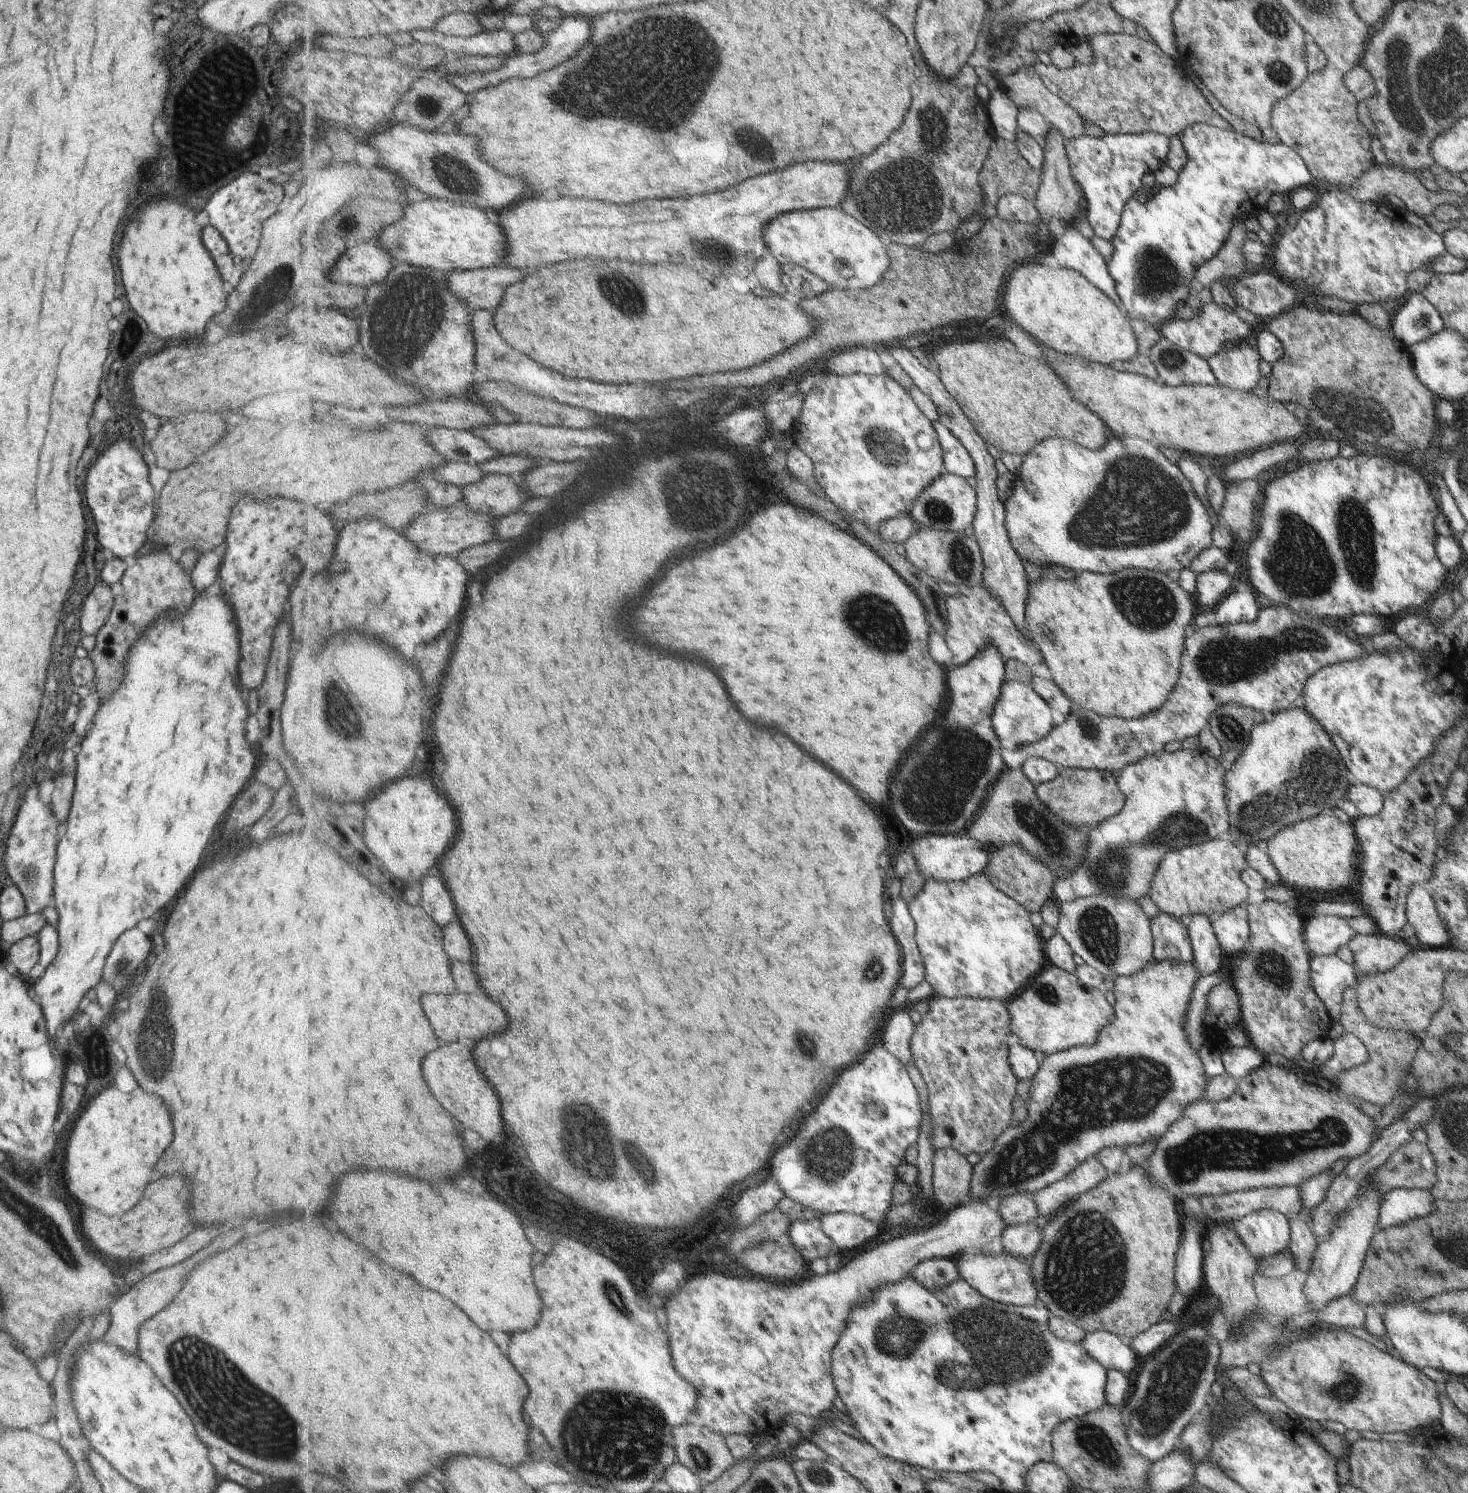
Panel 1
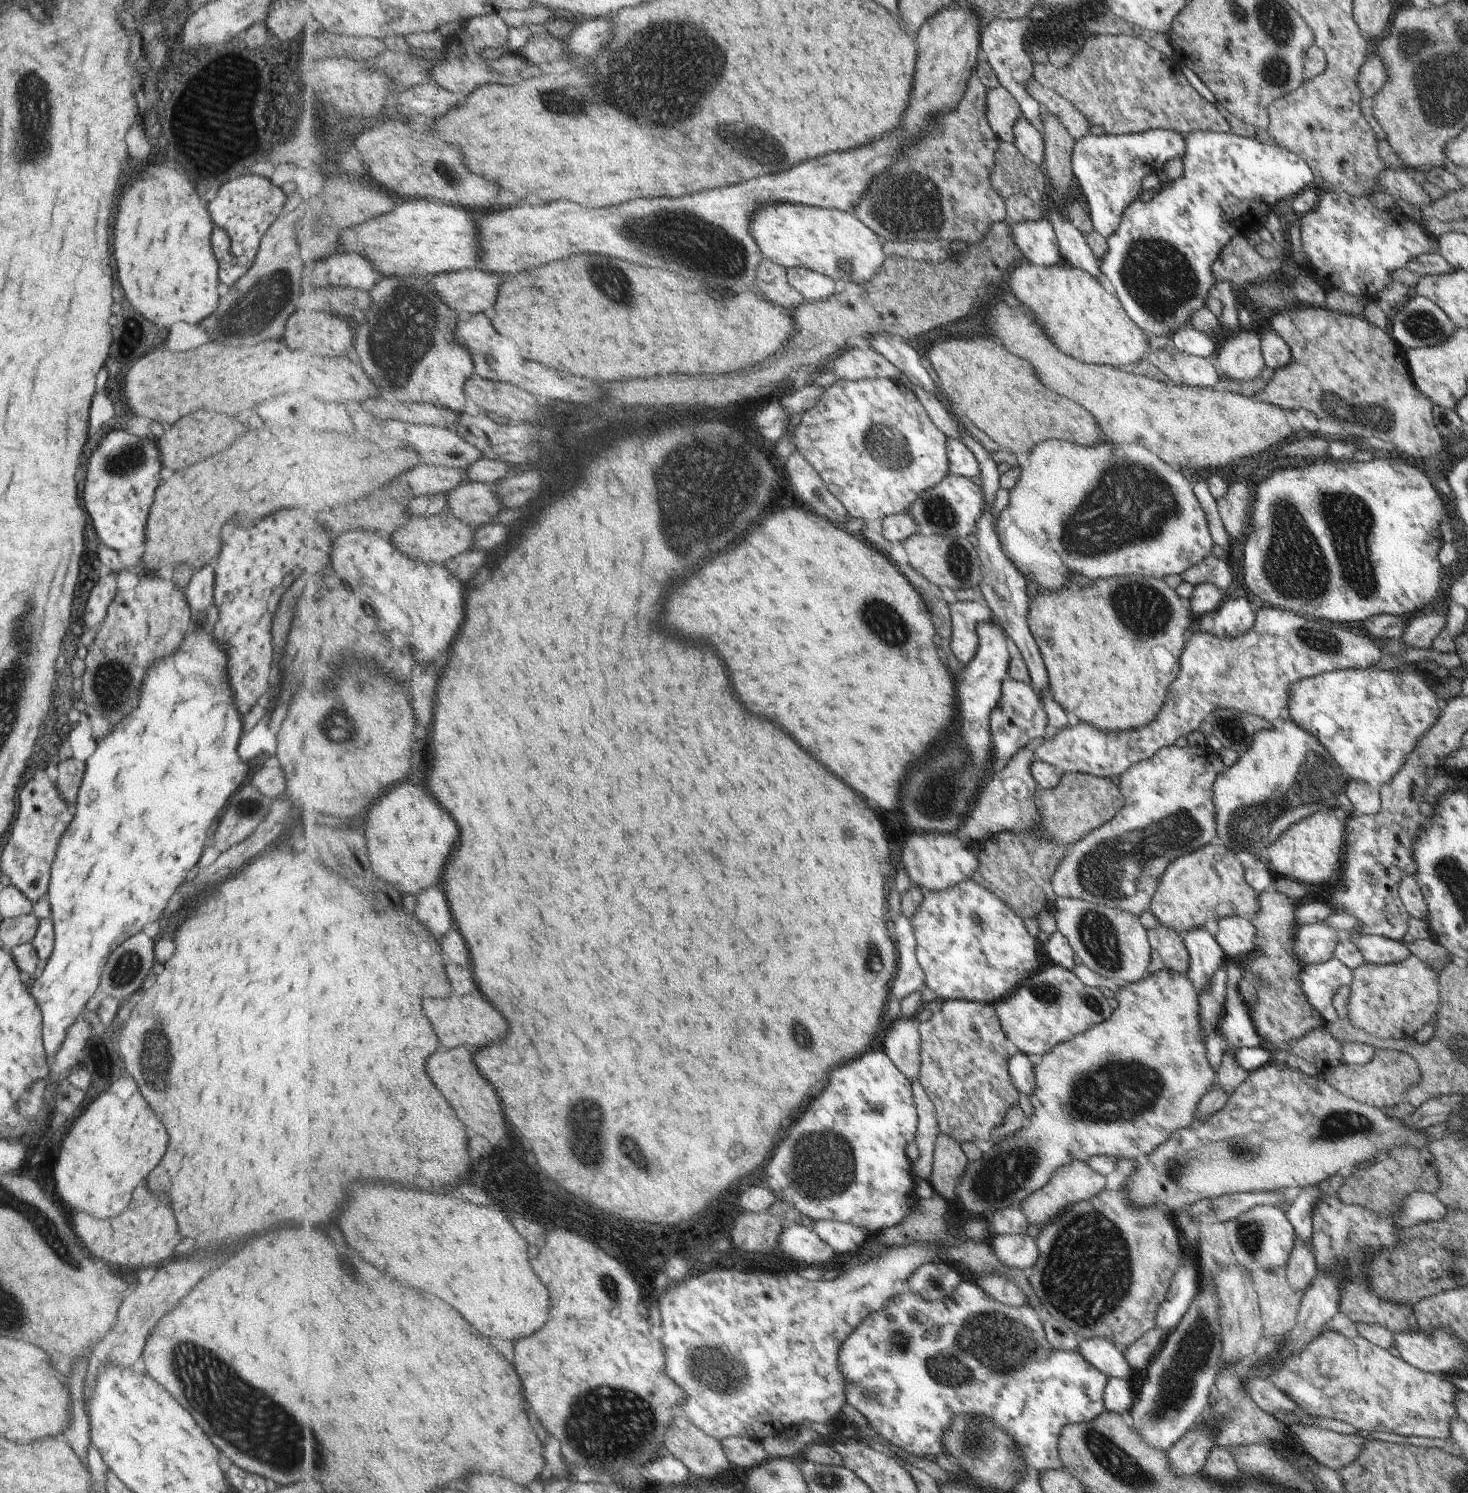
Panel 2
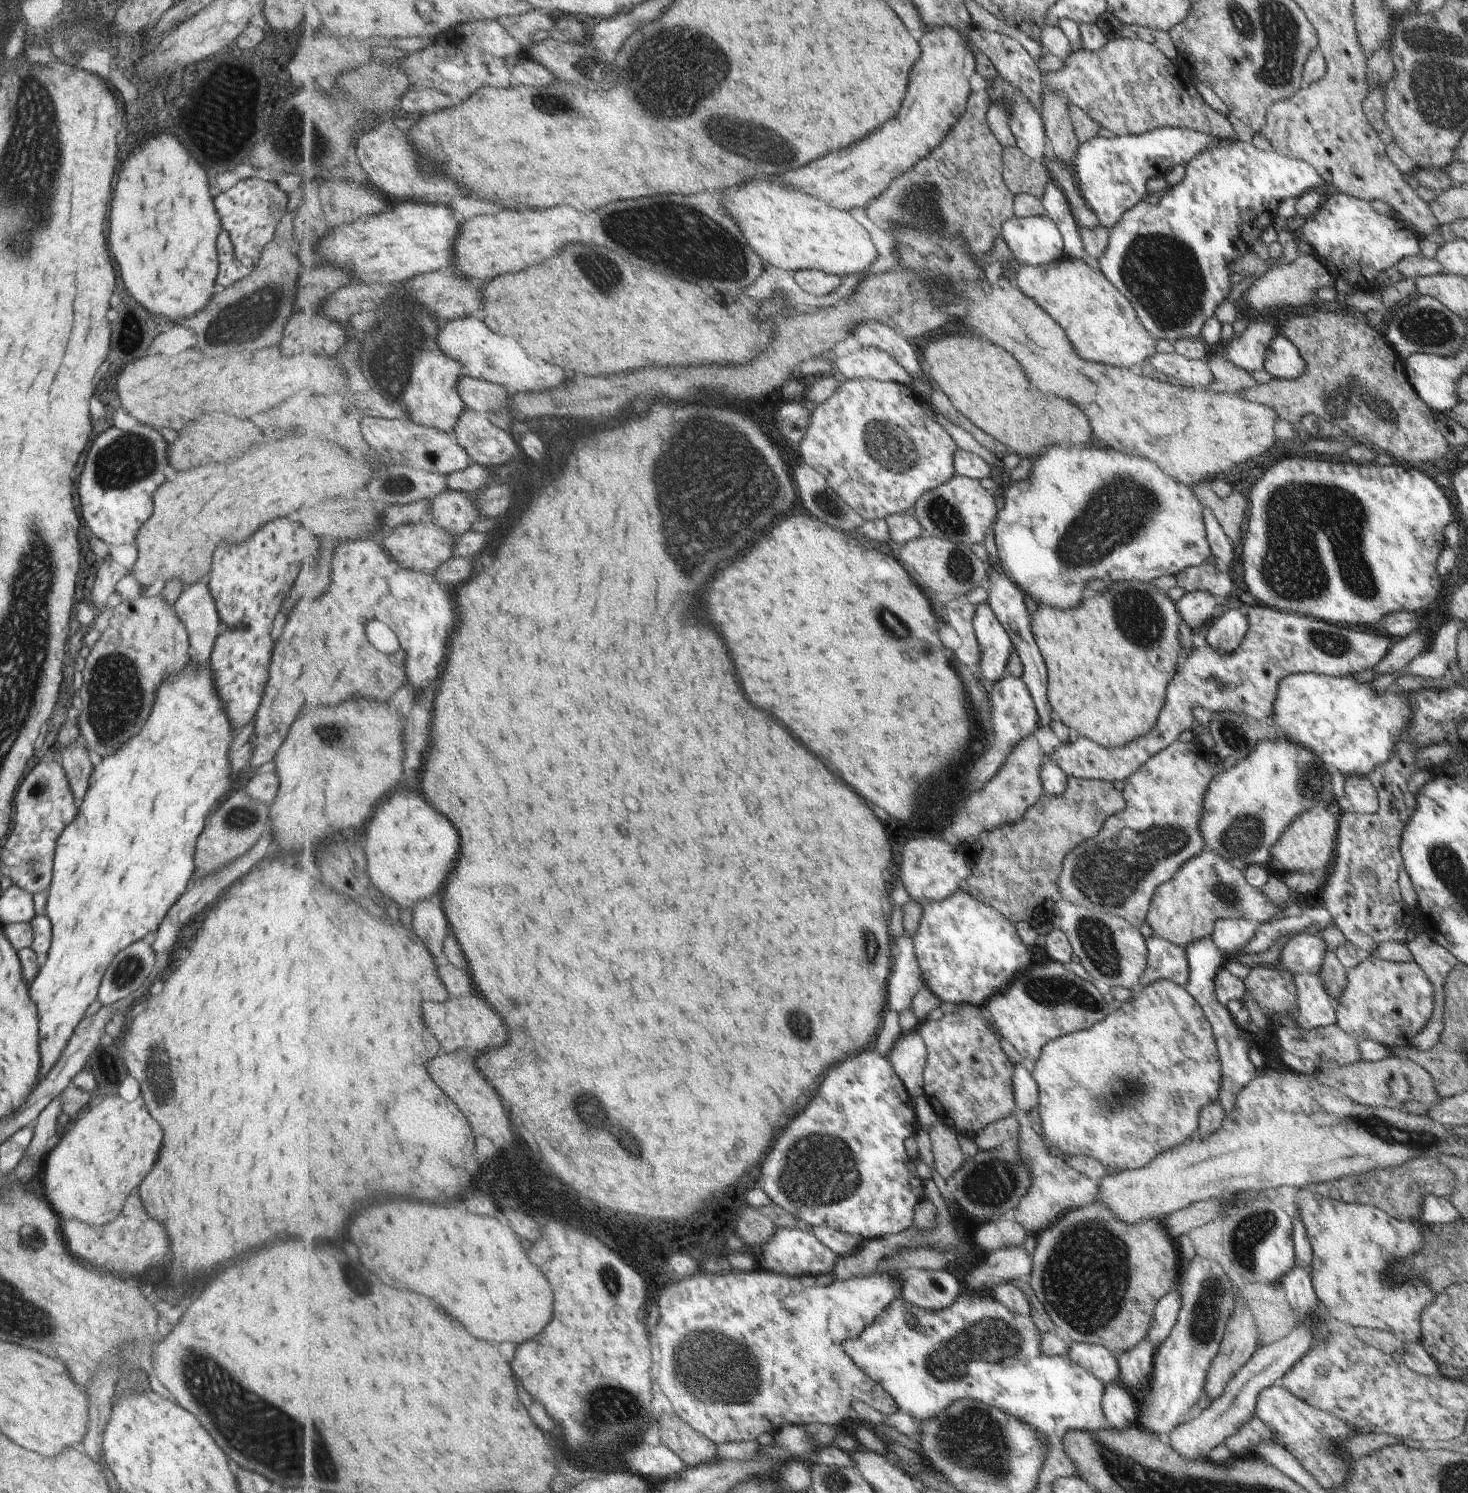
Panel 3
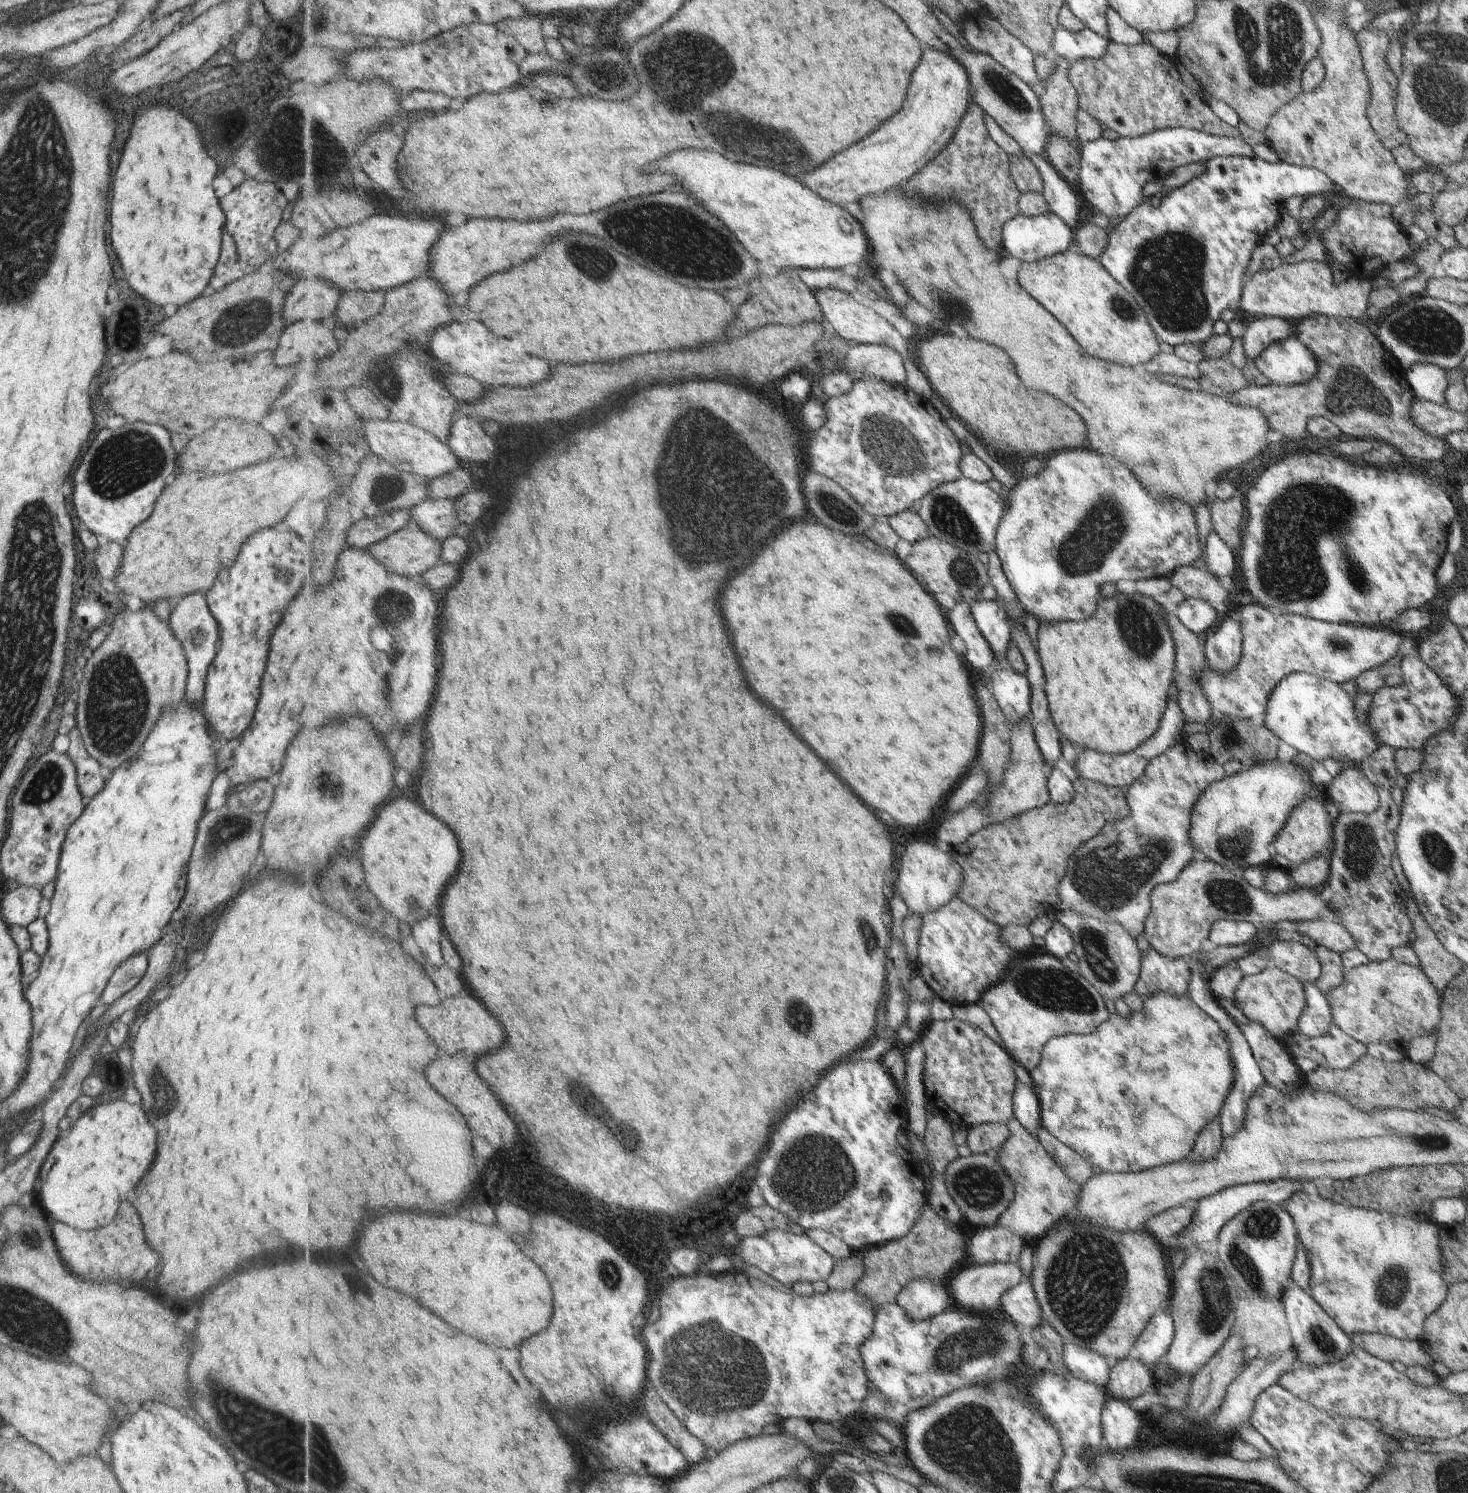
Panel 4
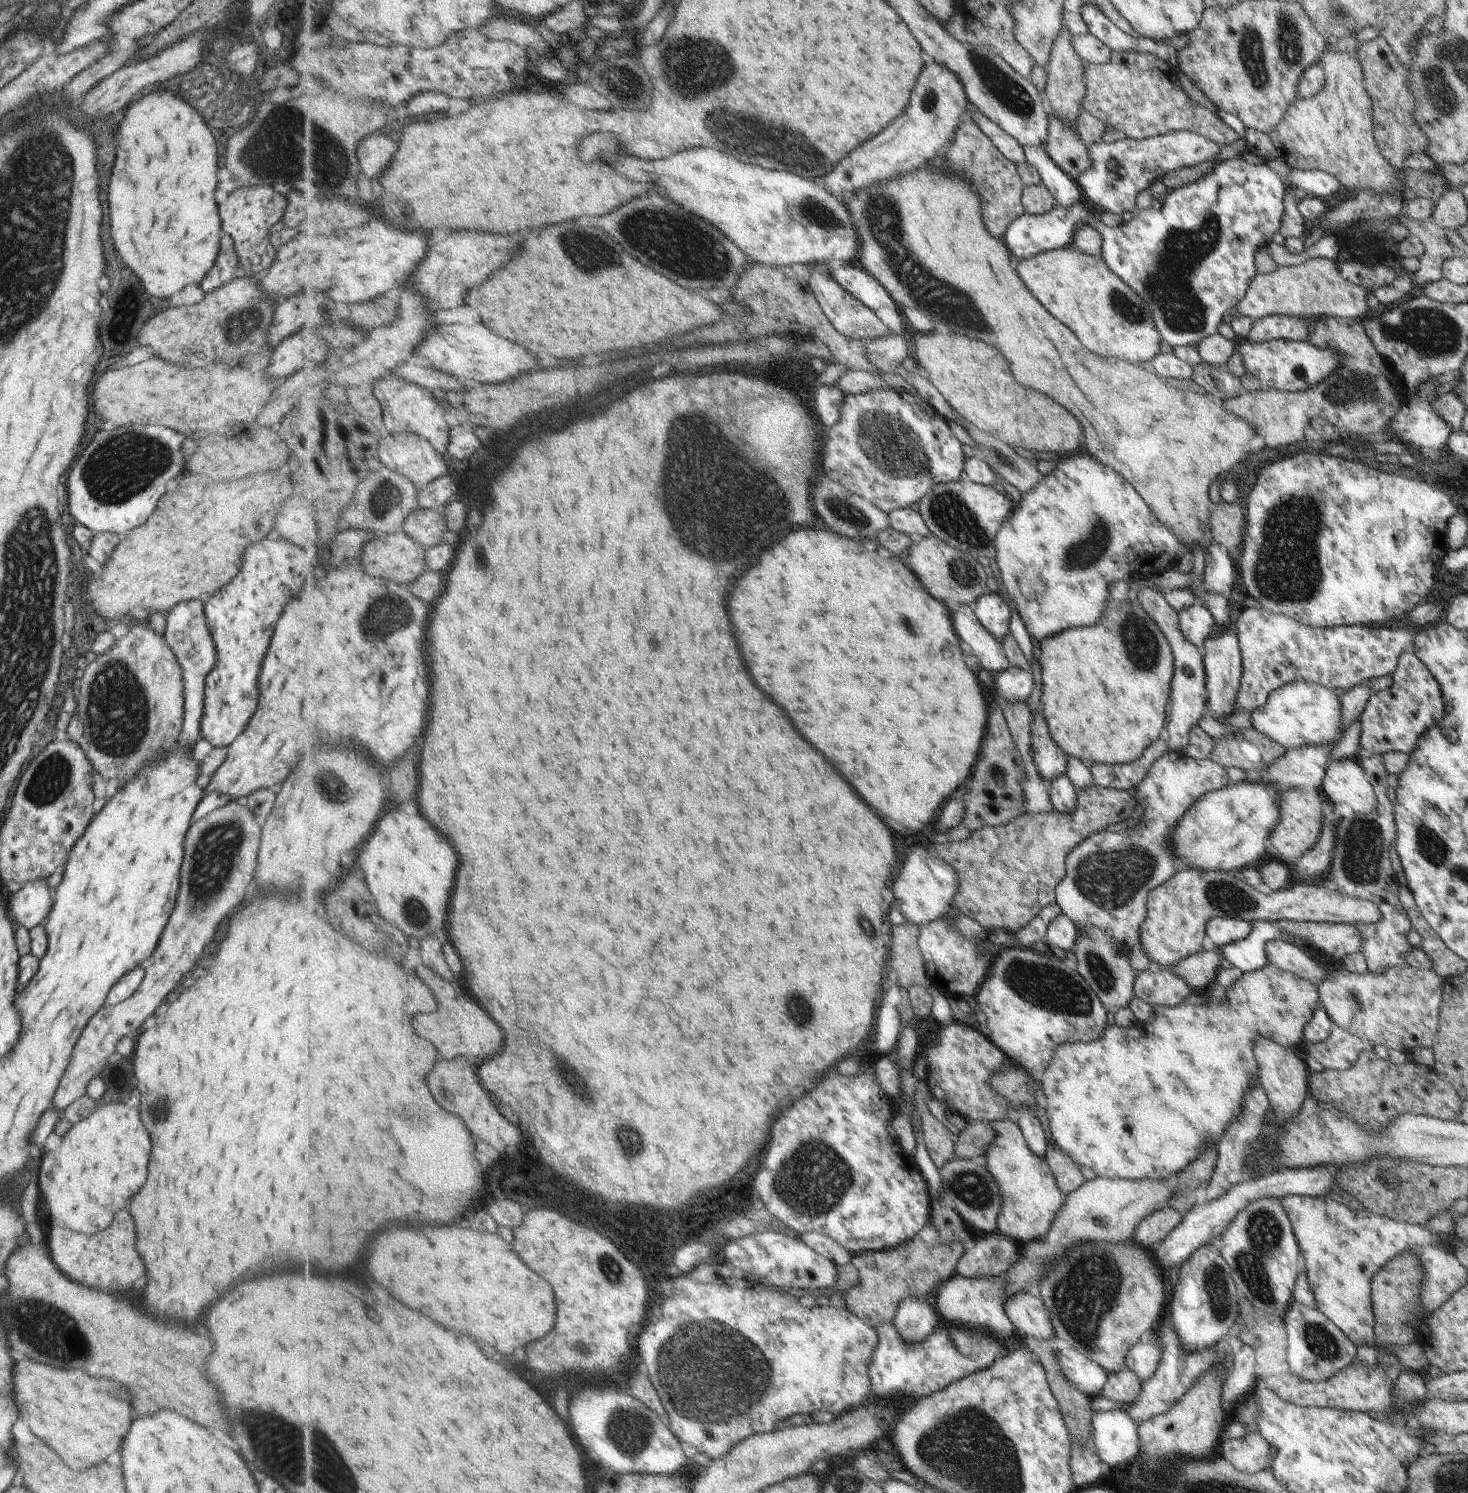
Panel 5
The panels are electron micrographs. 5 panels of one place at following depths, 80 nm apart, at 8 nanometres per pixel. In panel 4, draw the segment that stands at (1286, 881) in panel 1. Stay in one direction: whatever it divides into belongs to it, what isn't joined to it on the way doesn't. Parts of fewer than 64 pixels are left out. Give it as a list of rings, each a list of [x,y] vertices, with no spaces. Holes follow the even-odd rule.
[[[1307,797],[1290,810],[1283,829],[1274,838],[1273,850],[1285,866],[1297,866],[1329,840],[1329,824],[1323,806]]]

